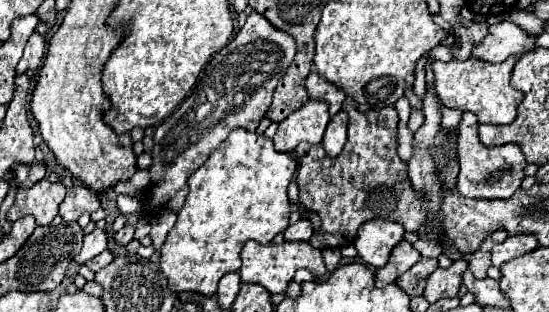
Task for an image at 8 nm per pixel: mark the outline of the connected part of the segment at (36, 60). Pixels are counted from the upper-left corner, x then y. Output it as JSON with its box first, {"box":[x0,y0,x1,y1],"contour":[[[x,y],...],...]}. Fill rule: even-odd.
{"box":[17,32,47,74],"contour":[[[39,32],[31,34],[27,46],[25,46],[25,52],[23,52],[23,58],[19,60],[17,64],[17,74],[23,74],[23,72],[35,72],[41,62],[43,62],[43,56],[47,52],[47,44],[45,44],[45,36],[41,36]]]}

